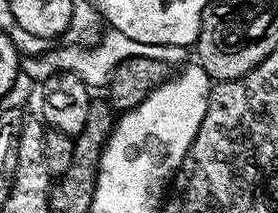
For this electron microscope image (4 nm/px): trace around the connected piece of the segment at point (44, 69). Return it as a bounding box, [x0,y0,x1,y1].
[21,29,189,89]

